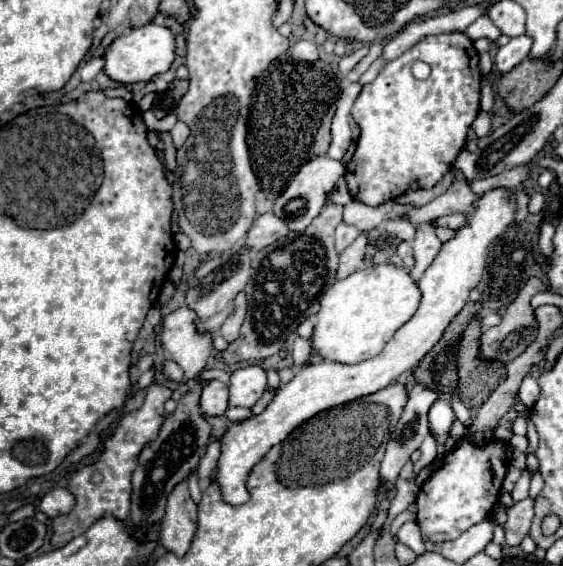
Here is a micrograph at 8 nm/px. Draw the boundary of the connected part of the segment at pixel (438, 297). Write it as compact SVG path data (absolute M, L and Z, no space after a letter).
M496 187L480 195L474 203L474 213L466 215L466 225L456 229L454 237L442 243L436 259L430 263L430 267L418 281L422 297L416 313L394 333L392 341L376 357L360 361L356 365L342 365L334 361L306 365L294 375L290 383L282 385L276 391L272 403L260 415L230 425L222 441L222 455L218 459L214 473L214 479L222 489L224 501L228 501L230 505L242 505L250 499L246 491L248 471L268 453L272 445L282 443L298 425L334 405L342 405L364 395L372 395L388 387L398 375L416 367L418 361L438 343L444 329L458 315L458 311L468 303L468 293L482 279L482 271L486 267L486 259L490 253L488 247L492 245L492 241L496 241L500 235L508 231L508 227L514 223L514 213L516 213L514 191Z

